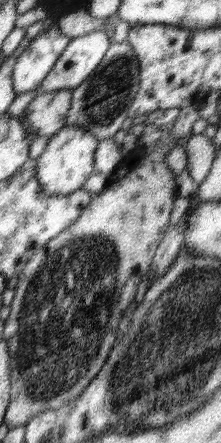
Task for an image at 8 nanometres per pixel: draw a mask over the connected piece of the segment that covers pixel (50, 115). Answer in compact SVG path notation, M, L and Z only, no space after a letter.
M64 89L58 92L37 92L29 97L29 105L22 113L24 125L28 121L30 129L39 136L52 136L64 128L68 114L72 90Z

